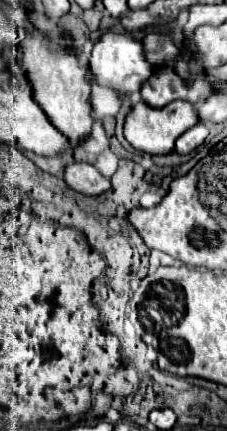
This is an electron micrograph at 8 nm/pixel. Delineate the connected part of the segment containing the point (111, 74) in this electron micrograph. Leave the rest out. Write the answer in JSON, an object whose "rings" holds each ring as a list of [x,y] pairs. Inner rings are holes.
{"rings":[[[105,33],[91,51],[89,57],[89,69],[93,73],[93,79],[99,85],[111,87],[119,93],[131,93],[131,91],[139,91],[141,83],[149,79],[149,75],[153,73],[151,65],[145,61],[143,57],[143,49],[141,43],[135,41],[131,35],[119,35],[119,33]]]}

